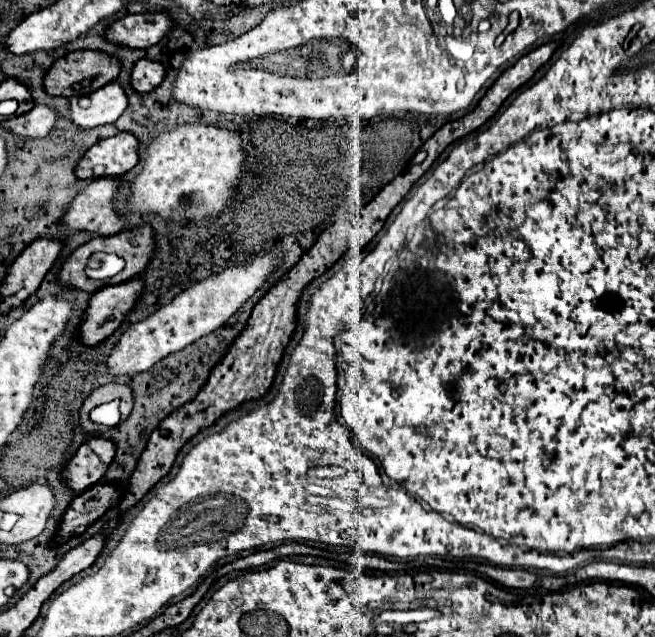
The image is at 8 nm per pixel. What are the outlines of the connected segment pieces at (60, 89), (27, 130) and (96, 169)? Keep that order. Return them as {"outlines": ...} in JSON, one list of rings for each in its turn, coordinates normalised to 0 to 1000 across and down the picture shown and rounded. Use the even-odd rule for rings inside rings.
{"outlines":[[[[115,80],[93,89],[69,115],[66,137],[75,149],[96,149],[99,140],[121,127],[136,124],[139,140],[151,140],[169,130],[182,118],[182,96],[151,80]]],[[[53,165],[44,177],[5,190],[2,199],[20,212],[29,212],[29,215],[63,218],[66,212],[72,212],[78,206],[84,187],[87,187],[87,177],[78,168]]],[[[182,209],[169,218],[151,221],[118,256],[118,281],[185,278],[209,259],[209,215],[200,209]]]]}

